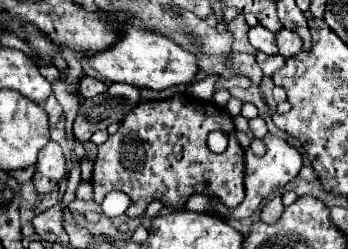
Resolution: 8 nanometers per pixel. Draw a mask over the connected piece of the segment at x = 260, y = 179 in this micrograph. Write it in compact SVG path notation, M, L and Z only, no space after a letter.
M269 133L263 137L263 143L265 143L265 149L267 149L263 157L257 157L251 149L245 151L245 201L237 209L229 209L223 203L219 203L217 199L211 199L211 203L217 207L217 211L223 217L227 217L227 219L251 217L257 211L257 207L261 205L263 199L271 197L279 189L283 189L291 179L295 179L299 175L299 171L303 167L303 159L301 159L301 153L295 147L291 147L287 141L273 137Z

